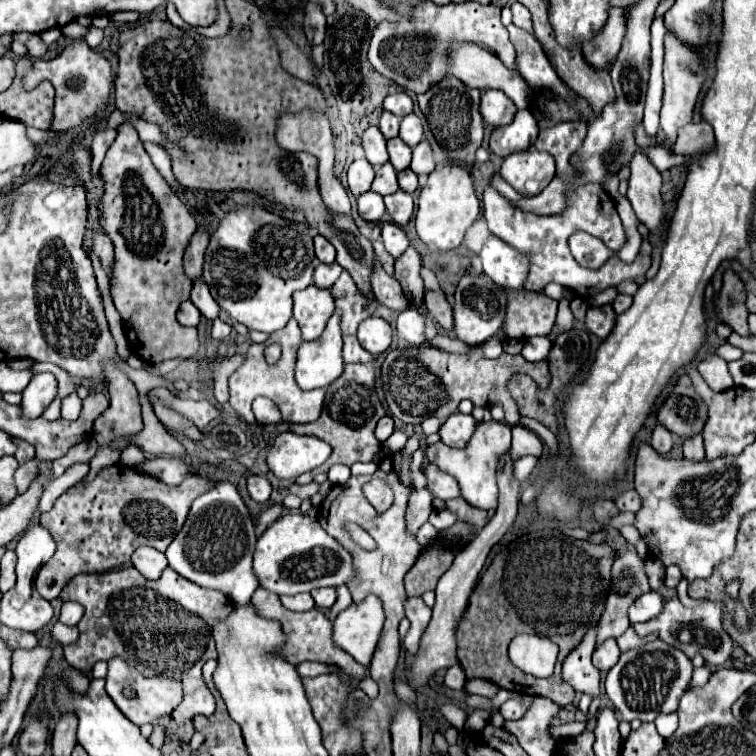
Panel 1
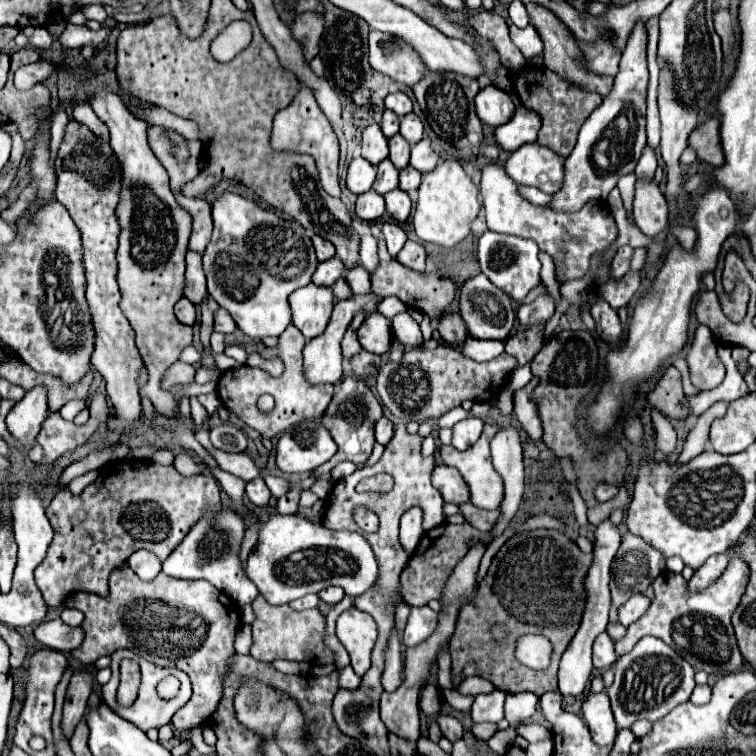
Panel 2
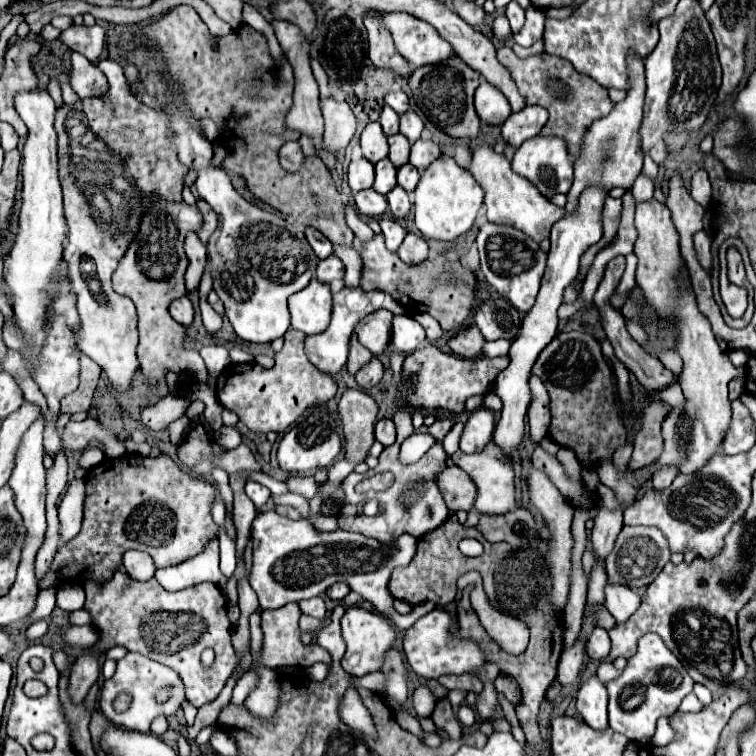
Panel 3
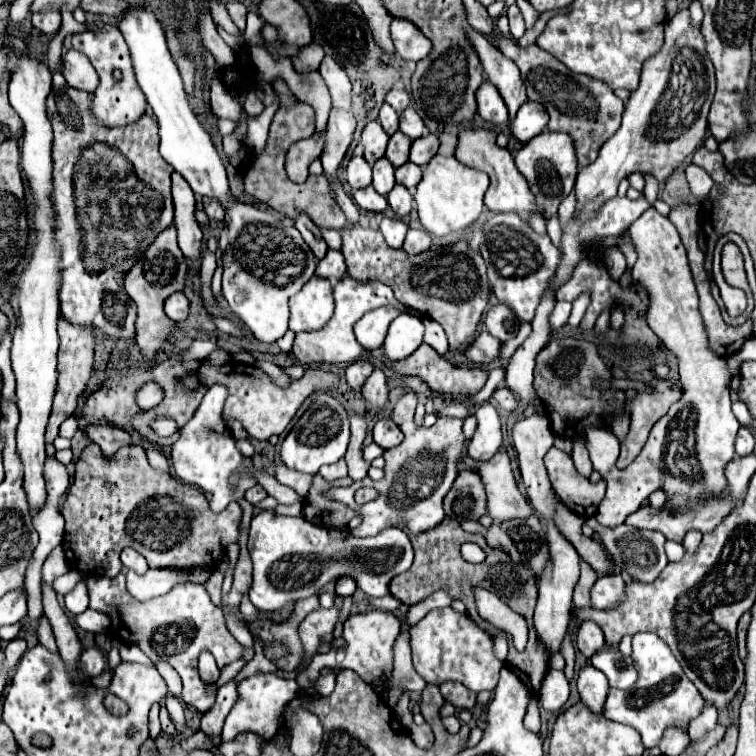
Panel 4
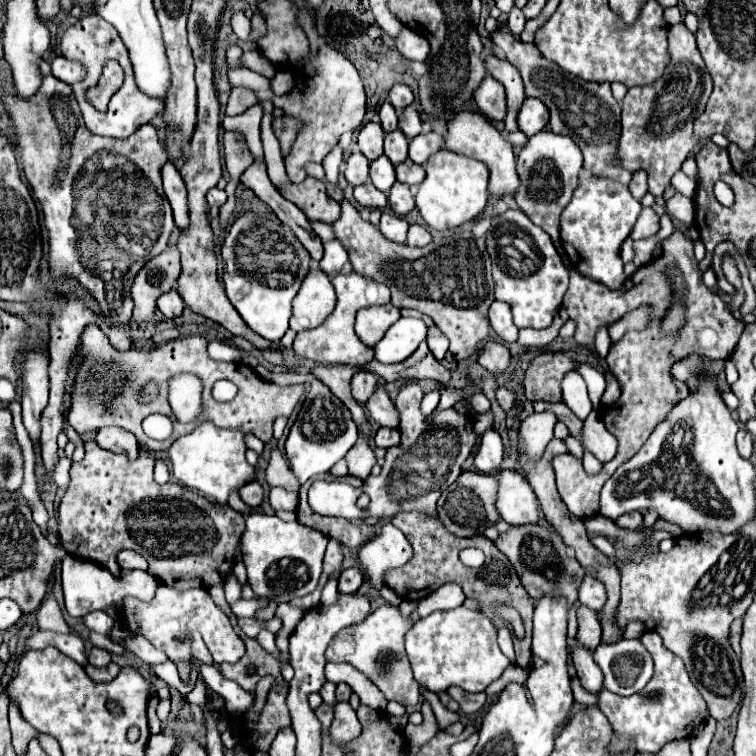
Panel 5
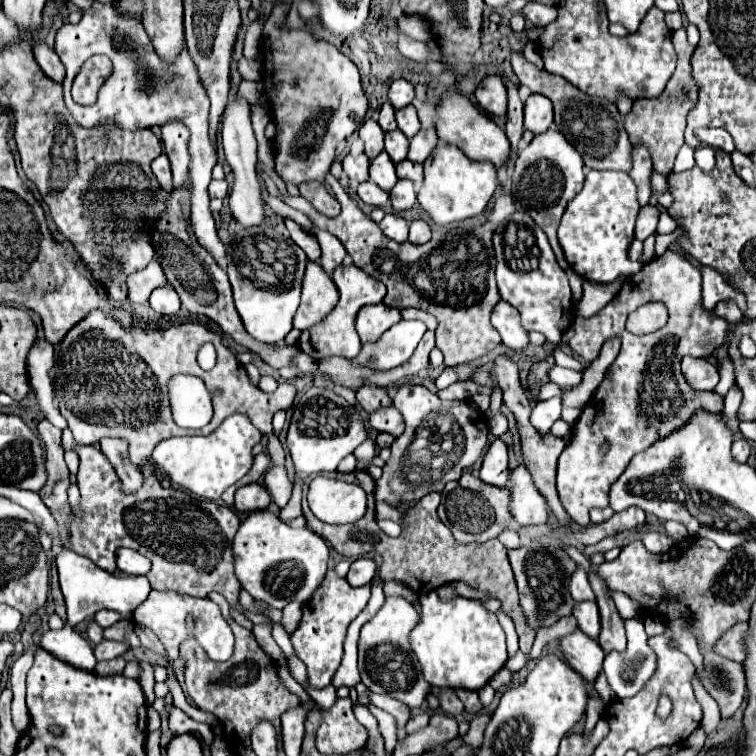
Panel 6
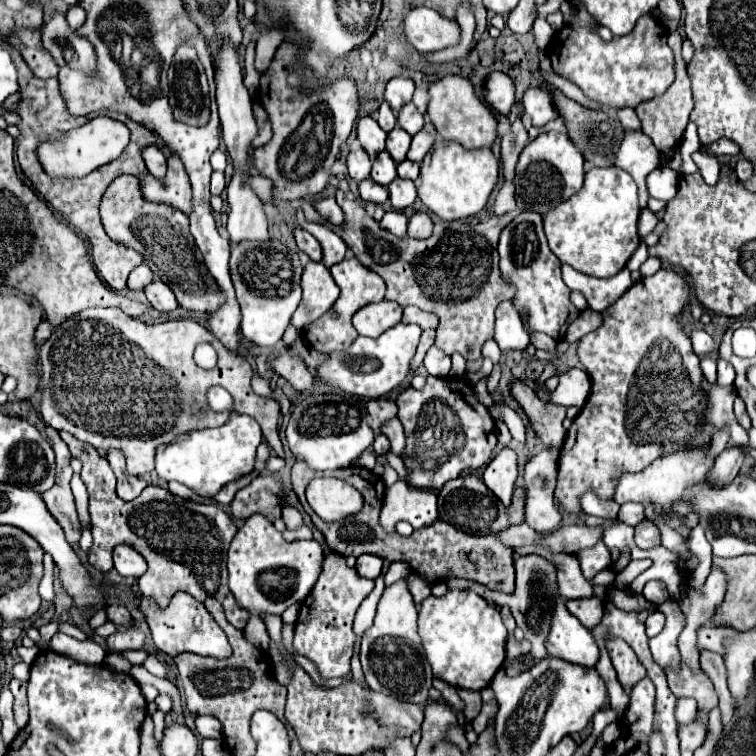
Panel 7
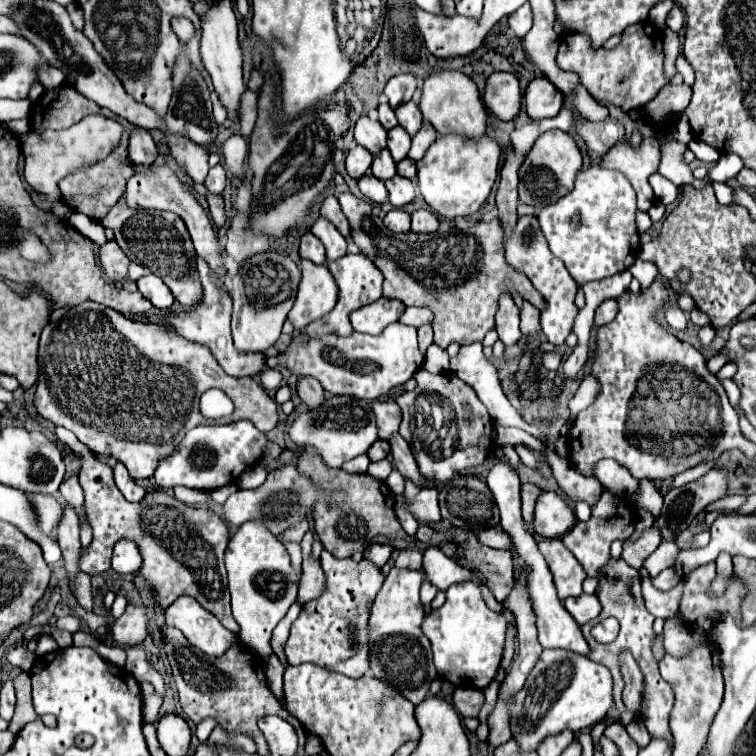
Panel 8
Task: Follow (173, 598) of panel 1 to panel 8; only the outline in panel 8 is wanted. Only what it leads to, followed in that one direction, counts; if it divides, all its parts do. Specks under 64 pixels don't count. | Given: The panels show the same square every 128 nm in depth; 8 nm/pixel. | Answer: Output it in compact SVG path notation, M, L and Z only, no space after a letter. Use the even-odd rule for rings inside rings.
M180 596L166 610L168 626L176 626L188 638L188 642L200 648L208 656L222 656L240 638L224 628L214 614L204 610L192 596Z

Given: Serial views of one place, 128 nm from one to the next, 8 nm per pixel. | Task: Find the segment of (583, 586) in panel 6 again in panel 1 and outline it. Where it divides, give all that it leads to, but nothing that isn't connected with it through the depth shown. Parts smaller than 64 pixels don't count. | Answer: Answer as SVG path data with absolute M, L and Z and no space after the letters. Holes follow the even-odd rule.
M654 590L646 592L640 598L636 598L636 602L630 606L630 610L628 610L630 622L634 622L634 624L636 622L646 622L652 616L660 614L660 608L662 608L662 596Z

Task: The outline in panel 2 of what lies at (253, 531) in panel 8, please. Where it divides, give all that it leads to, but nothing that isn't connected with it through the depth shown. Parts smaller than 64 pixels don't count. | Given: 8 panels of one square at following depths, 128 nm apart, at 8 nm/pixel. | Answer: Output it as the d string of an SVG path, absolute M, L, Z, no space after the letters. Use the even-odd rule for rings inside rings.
M410 508L400 522L400 534L404 534L404 552L412 554L424 534L422 530L422 514L420 508ZM272 514L260 524L258 542L248 556L246 576L256 584L268 604L290 604L306 594L318 594L328 586L340 586L356 598L378 582L378 562L368 540L358 532L336 532L292 514ZM394 628L386 646L386 662L384 662L384 672L382 672L382 686L386 692L398 690L402 684L402 674L404 674L404 656L401 637L398 636L398 630Z

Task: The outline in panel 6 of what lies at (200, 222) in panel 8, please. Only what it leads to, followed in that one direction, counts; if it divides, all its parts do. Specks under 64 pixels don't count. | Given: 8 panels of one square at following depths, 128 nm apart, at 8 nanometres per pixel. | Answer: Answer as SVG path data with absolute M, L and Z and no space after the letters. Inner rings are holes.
M180 122L166 124L162 128L162 142L164 142L164 152L170 158L172 164L172 176L174 176L174 188L184 188L188 182L188 128Z

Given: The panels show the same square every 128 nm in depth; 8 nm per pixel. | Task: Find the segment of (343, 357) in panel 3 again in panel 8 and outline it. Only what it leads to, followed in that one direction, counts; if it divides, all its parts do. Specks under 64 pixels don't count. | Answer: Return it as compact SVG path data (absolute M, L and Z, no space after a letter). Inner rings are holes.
M346 254L338 260L328 260L328 270L332 272L338 288L340 288L340 296L338 296L338 304L334 306L332 312L328 312L326 316L322 316L318 322L312 322L312 326L308 326L308 334L310 336L320 336L320 334L328 334L328 332L336 332L340 336L348 336L352 332L348 314L352 310L358 310L366 304L372 304L372 300L382 298L382 272L376 268L376 264L366 256L366 254Z

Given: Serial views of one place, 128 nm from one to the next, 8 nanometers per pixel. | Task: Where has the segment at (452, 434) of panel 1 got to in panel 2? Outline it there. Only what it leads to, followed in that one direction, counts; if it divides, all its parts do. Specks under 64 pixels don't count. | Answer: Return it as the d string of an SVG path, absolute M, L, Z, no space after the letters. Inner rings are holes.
M470 416L466 420L460 420L452 430L454 430L452 446L458 448L458 450L466 450L480 438L480 434L484 430L484 420Z

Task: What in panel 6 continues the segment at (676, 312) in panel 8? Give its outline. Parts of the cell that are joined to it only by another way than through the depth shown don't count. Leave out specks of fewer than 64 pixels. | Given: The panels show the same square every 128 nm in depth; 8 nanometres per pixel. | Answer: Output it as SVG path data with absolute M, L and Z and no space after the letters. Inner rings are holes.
M724 356L718 364L718 370L720 370L720 382L716 386L716 392L718 394L728 393L728 390L734 386L734 364L730 360L730 356Z

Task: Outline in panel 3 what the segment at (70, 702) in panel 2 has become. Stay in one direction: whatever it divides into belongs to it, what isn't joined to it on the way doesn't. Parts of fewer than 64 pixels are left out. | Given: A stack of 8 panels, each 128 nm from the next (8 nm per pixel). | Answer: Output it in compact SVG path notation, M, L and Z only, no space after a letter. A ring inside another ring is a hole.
M82 654L72 666L72 676L70 676L70 696L78 704L80 700L86 698L90 686L98 680L100 676L100 664L98 658L92 654Z

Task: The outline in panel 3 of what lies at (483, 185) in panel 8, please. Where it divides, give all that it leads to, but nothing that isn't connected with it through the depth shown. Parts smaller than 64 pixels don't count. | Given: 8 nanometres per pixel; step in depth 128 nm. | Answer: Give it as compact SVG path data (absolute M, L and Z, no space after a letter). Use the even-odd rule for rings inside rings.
M444 154L422 172L422 178L414 194L416 194L414 200L416 228L422 232L426 240L454 240L460 234L468 232L484 200L484 190L474 180L474 176L468 170L460 168L454 162L454 158Z

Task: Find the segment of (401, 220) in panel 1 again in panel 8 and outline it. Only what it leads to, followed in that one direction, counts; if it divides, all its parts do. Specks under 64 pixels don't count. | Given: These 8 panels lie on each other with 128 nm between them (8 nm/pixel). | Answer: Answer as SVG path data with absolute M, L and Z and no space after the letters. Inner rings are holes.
M394 176L394 178L386 180L384 184L386 184L386 188L388 188L390 202L392 202L396 208L402 208L402 206L406 206L408 202L414 200L414 184L412 184L412 180L402 178L402 176Z

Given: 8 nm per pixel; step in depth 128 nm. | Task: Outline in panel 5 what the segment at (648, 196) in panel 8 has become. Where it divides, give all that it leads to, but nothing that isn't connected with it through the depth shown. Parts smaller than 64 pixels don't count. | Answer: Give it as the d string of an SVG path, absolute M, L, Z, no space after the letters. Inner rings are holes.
M636 170L634 172L634 178L630 182L630 192L632 196L640 202L644 198L644 194L648 192L648 186L646 186L646 172L644 170Z

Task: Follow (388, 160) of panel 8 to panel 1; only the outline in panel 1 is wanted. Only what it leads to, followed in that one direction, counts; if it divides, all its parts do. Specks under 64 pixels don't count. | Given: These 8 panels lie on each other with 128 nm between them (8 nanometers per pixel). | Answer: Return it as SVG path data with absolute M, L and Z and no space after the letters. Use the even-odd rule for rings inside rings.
M386 162L382 168L376 170L376 178L372 182L372 190L378 192L380 196L394 194L398 190L398 180L396 180L396 170L392 168L390 162Z

